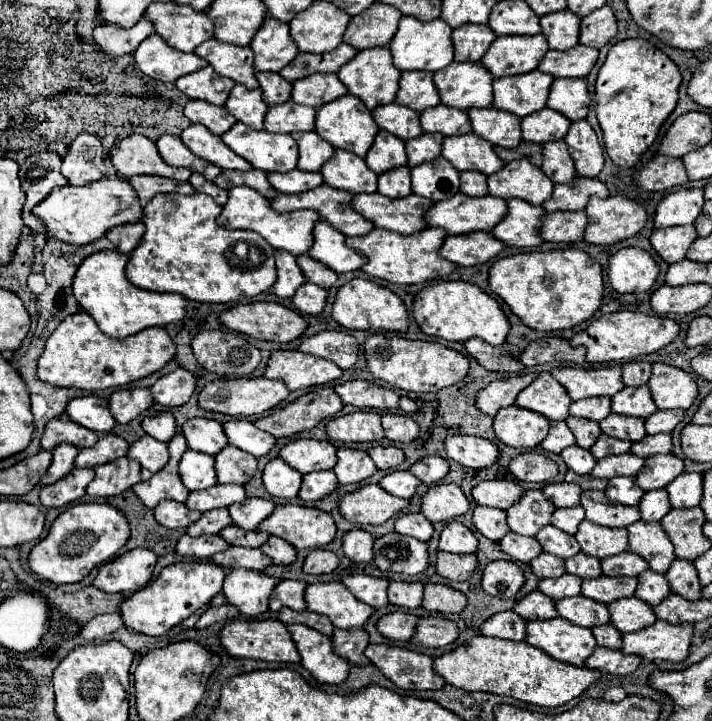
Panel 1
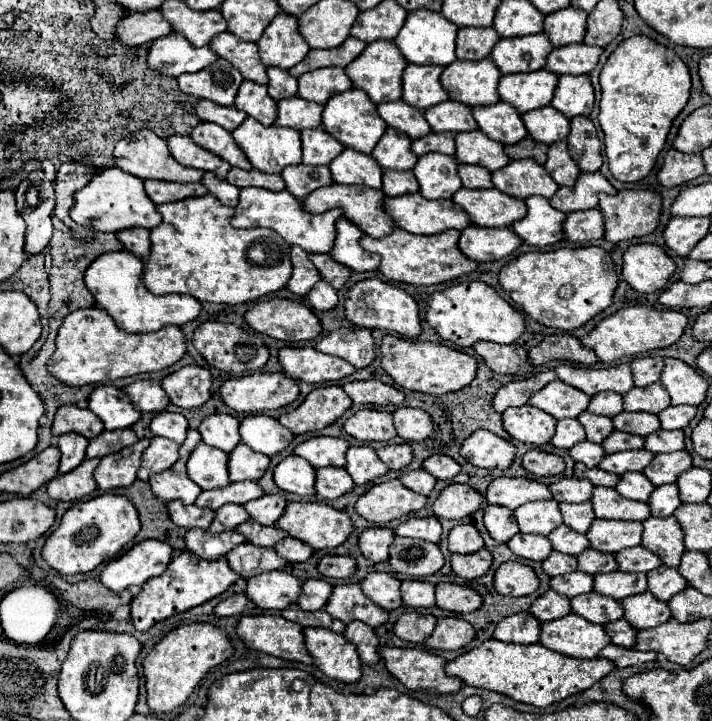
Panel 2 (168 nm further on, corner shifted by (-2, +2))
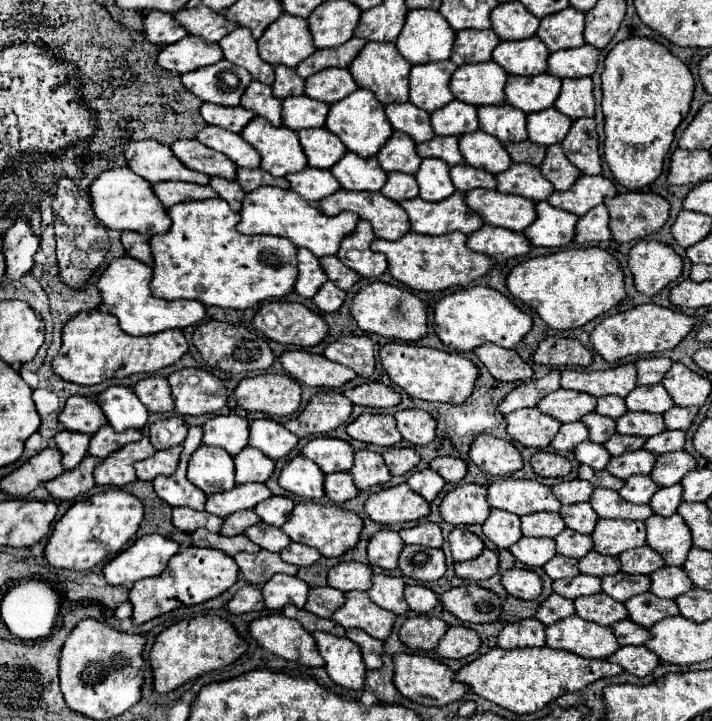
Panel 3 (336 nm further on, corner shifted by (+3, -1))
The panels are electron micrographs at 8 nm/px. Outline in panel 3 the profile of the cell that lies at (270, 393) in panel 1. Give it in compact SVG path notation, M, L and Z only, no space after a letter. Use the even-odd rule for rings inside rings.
M288 375L246 377L234 389L234 401L246 411L260 411L268 417L290 415L300 405L300 385Z

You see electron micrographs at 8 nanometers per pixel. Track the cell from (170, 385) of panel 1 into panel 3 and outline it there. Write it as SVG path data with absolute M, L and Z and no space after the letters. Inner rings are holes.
M180 369L168 375L178 415L216 413L226 405L226 387L204 369Z

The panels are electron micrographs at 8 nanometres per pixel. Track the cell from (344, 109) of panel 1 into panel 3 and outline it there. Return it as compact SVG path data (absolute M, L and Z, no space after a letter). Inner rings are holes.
M356 89L346 99L340 99L334 105L330 105L330 111L326 117L326 129L336 137L340 137L340 141L346 145L348 151L360 157L376 155L378 149L386 143L386 139L394 131L384 115L384 107L378 103L378 99L370 89Z

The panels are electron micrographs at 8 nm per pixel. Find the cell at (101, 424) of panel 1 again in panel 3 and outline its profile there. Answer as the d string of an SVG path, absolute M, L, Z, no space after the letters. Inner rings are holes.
M112 385L98 395L96 403L104 411L108 423L114 431L142 429L148 421L146 407L140 403L140 399L134 395L134 391L130 387Z

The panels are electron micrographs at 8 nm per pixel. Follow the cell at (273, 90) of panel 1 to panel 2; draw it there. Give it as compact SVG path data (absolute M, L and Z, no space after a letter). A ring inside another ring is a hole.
M269 68L269 96L273 100L283 100L289 96L297 94L297 78L293 78L287 70L283 68Z

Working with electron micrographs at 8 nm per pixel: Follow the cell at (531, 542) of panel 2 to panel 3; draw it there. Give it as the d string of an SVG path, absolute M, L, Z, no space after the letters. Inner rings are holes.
M522 537L510 547L510 553L526 563L528 567L542 567L556 555L554 539L536 539L536 537Z

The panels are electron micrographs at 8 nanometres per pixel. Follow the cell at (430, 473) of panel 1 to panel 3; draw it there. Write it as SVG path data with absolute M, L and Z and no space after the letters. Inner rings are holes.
M448 457L432 459L430 469L434 469L438 475L442 475L450 483L458 483L466 475L466 463L462 459L448 459Z

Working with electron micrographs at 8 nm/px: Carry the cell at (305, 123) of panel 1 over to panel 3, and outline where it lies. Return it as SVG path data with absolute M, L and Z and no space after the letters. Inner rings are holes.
M306 95L288 97L282 101L282 125L288 129L312 129L324 127L328 105L314 101Z

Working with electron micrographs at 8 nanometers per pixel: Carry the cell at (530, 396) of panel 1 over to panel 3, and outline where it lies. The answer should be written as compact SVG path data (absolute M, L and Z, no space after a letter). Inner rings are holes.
M558 389L548 393L544 399L540 399L536 407L560 423L572 423L572 421L578 421L582 415L594 411L596 397L588 393Z

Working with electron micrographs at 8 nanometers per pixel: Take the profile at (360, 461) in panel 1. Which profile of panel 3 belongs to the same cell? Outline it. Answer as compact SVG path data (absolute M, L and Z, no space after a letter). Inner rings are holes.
M362 449L362 451L354 453L354 465L352 465L350 473L354 477L354 485L360 491L364 491L372 485L386 483L392 477L388 467L382 461L382 455L374 453L374 451L368 451L368 449Z

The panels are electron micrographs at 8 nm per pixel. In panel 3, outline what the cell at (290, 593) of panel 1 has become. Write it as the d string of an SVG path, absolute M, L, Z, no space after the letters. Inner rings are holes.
M312 587L308 593L308 601L304 605L306 611L330 619L332 613L344 603L344 593L334 587Z

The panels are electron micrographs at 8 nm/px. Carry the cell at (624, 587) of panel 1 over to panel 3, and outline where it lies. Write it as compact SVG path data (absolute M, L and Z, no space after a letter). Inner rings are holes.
M616 573L602 577L602 591L610 595L612 599L624 603L634 595L646 593L650 587L648 575L628 575L628 573Z

